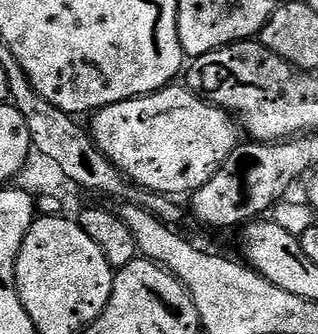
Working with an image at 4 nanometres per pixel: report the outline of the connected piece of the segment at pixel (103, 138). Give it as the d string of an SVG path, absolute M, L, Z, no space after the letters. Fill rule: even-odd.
M169 85L161 91L140 95L137 99L127 99L95 112L91 116L90 134L100 152L123 173L129 183L151 191L154 195L188 197L193 191L206 185L206 181L210 181L214 173L218 173L228 154L236 148L238 127L233 116L221 107L215 107L201 99L187 86L176 86Z

